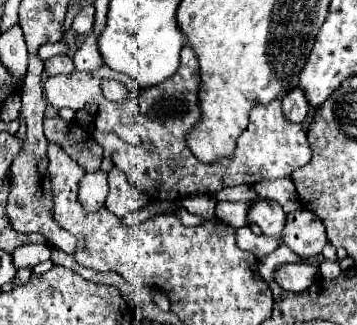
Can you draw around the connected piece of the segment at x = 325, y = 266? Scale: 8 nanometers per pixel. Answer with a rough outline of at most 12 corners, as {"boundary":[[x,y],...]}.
{"boundary":[[339,261],[319,263],[325,279],[335,279],[341,273]]}

